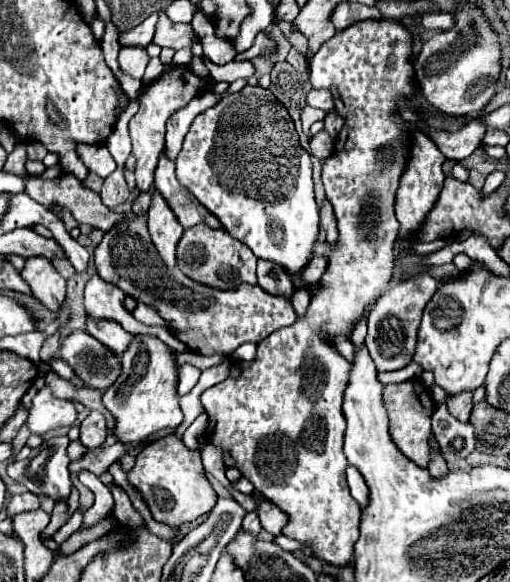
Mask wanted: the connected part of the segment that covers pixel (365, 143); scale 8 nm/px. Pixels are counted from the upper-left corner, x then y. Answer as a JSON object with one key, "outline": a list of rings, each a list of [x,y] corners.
{"outline":[[[397,20],[357,22],[327,40],[313,56],[309,68],[313,88],[331,90],[335,112],[345,120],[345,126],[337,136],[335,152],[323,164],[323,184],[335,210],[339,244],[315,246],[315,254],[325,254],[329,258],[329,266],[319,282],[319,292],[311,298],[307,314],[297,318],[293,326],[281,328],[273,332],[273,336],[261,340],[257,358],[253,362],[233,364],[229,378],[207,388],[201,394],[201,402],[209,416],[207,436],[211,442],[223,448],[225,466],[239,468],[239,472],[255,486],[255,492],[259,492],[287,516],[287,526],[281,530],[281,534],[303,546],[309,546],[313,556],[323,562],[331,566],[345,566],[353,556],[353,544],[359,536],[361,516],[361,506],[353,500],[345,482],[347,460],[343,454],[345,416],[341,412],[341,400],[351,366],[335,352],[333,346],[323,342],[321,332],[347,336],[363,310],[381,296],[393,274],[393,246],[399,236],[399,222],[395,218],[393,200],[399,178],[411,154],[409,132],[419,130],[415,124],[405,122],[399,116],[397,106],[399,100],[407,100],[415,108],[415,102],[411,100],[415,82],[411,64],[411,34]]]}

